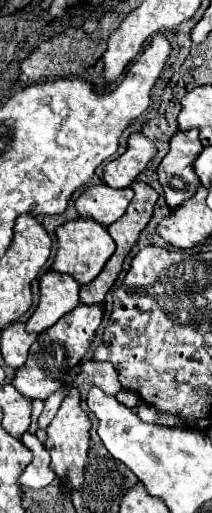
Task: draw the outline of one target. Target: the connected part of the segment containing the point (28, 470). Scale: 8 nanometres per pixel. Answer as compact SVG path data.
M29 431L23 433L23 445L27 449L31 449L33 461L25 467L25 471L23 471L21 479L19 479L21 485L23 487L31 487L31 489L47 487L55 479L55 473L49 467L49 453L45 451L43 443L33 433L29 433Z

